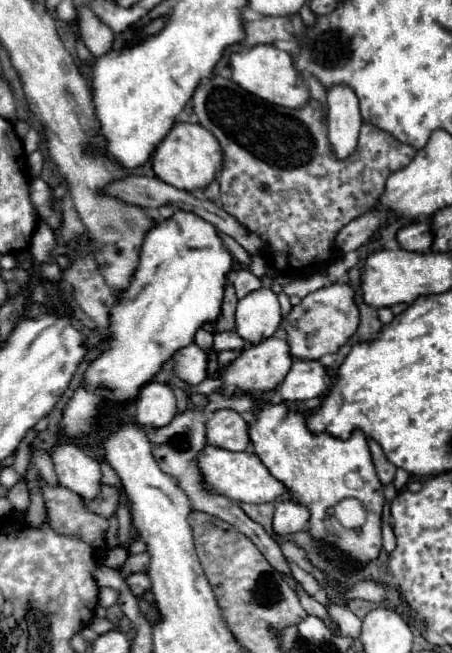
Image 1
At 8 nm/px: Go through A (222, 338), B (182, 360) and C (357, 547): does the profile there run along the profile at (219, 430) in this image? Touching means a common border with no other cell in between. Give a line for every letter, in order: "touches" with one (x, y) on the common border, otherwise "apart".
A: apart
B: apart
C: touches (248, 435)

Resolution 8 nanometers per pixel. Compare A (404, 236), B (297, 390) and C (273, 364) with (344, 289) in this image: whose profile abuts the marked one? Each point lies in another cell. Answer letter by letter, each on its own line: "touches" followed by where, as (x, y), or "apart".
A: apart
B: touches (306, 360)
C: touches (288, 348)

